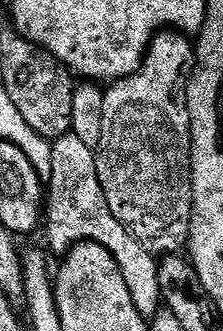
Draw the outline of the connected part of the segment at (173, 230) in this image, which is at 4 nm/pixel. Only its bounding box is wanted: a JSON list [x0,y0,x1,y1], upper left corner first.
[94,29,196,257]

